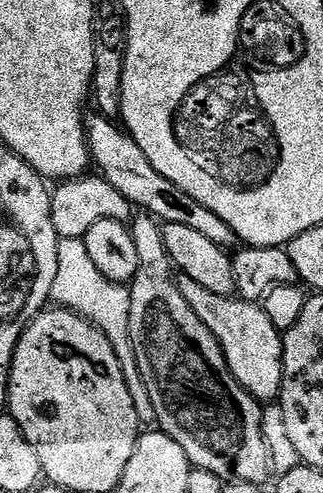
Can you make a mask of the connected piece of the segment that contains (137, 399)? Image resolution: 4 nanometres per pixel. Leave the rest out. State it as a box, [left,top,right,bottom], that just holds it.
[50,237,157,422]

